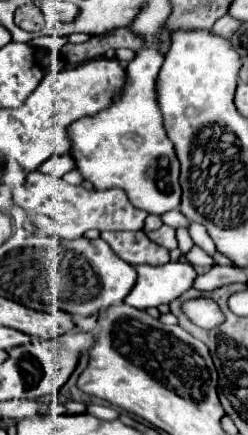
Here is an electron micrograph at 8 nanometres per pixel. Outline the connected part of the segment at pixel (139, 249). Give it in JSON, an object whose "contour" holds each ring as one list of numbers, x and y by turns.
{"contour":[[142,230,104,231,100,237,130,265,158,266,170,260,169,251,151,241]]}

